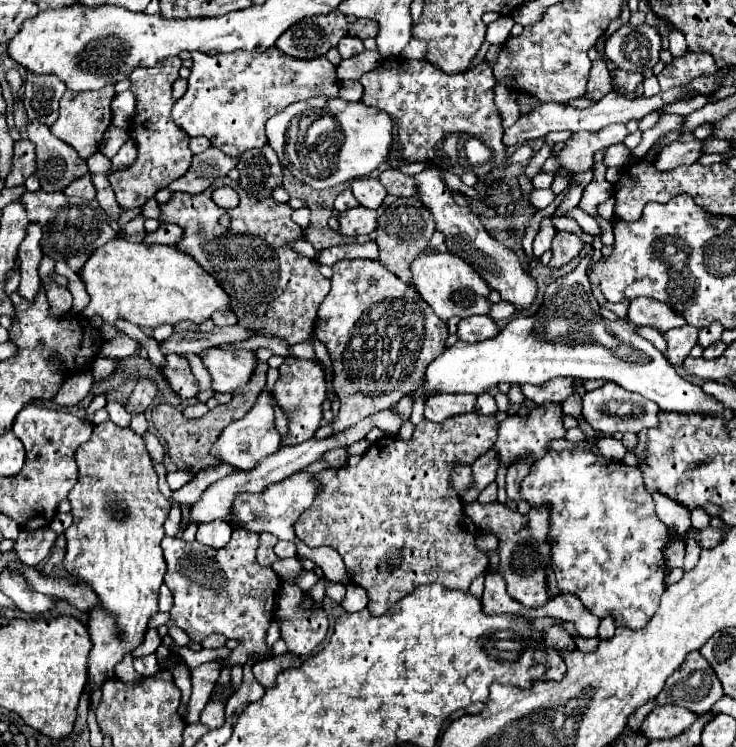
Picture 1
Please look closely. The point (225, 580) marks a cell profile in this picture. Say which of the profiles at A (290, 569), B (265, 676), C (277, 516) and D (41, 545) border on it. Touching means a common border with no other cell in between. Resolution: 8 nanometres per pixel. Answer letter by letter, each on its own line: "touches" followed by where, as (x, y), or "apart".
A: touches (276, 573)
B: touches (263, 660)
C: touches (249, 530)
D: apart

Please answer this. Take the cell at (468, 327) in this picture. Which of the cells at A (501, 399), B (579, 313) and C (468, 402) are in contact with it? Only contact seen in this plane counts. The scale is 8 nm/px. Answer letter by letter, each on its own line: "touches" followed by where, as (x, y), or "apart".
A: apart
B: touches (481, 341)
C: apart

